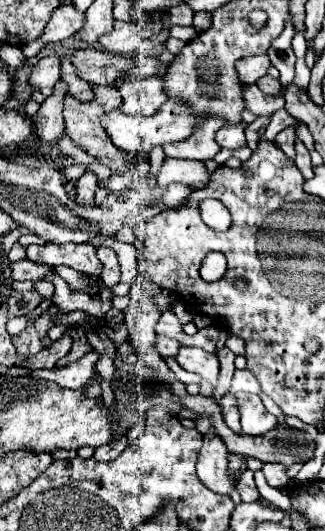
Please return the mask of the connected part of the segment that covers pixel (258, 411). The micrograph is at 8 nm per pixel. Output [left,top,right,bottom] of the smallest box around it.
[236,393,278,435]

